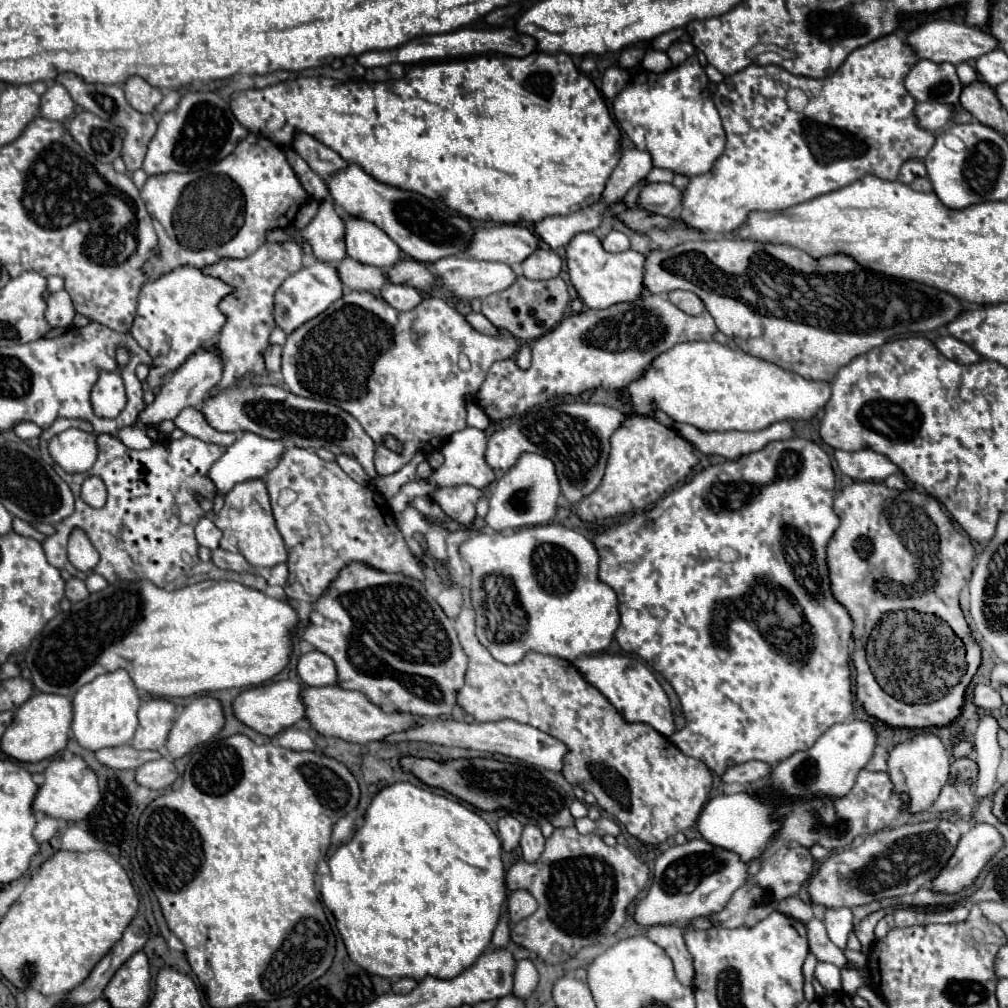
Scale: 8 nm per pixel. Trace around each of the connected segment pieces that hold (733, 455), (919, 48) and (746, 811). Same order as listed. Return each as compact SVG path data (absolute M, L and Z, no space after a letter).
M787 421L769 425L767 429L745 433L745 431L723 431L723 433L703 433L693 425L675 425L675 429L691 445L695 445L705 455L721 455L725 459L739 459L743 455L763 449L771 441L793 437L793 427Z
M931 19L925 25L921 25L917 31L909 33L905 37L905 41L909 41L909 45L913 45L915 53L921 59L931 59L935 63L949 61L953 65L959 65L959 63L965 63L971 59L979 59L981 55L995 51L999 47L999 41L989 31L969 27L969 25L965 25L961 21L953 21L953 19Z
M753 793L719 795L711 799L699 815L697 829L711 845L733 849L745 863L763 855L767 843L773 839L773 825L769 825L769 805L765 805L765 801L757 801Z

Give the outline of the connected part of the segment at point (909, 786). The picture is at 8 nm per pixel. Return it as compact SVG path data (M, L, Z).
M919 733L909 741L895 745L887 757L887 763L889 763L889 775L895 789L907 791L911 797L911 803L909 803L911 813L927 811L937 799L937 793L941 791L945 781L949 781L949 753L941 743L941 739L933 733Z

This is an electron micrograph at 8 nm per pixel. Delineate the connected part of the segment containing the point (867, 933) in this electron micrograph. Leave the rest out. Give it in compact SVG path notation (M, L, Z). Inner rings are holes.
M883 909L867 915L865 919L861 919L861 921L855 925L855 935L857 935L857 939L859 939L861 945L863 945L863 949L861 949L863 953L869 953L869 951L871 951L871 945L873 945L873 941L875 941L873 929L875 929L875 925L877 925L877 921L879 921L881 917L883 917Z

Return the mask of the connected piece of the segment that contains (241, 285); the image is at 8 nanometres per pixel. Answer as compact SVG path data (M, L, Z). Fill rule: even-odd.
M295 241L285 243L265 243L247 259L225 259L217 265L209 265L203 271L221 277L225 283L235 287L235 293L221 301L221 311L227 315L227 323L219 335L219 349L225 357L223 379L217 389L225 389L243 379L243 375L263 375L265 359L263 353L269 347L267 339L275 329L273 309L275 309L275 291L281 283L301 269L301 247Z

